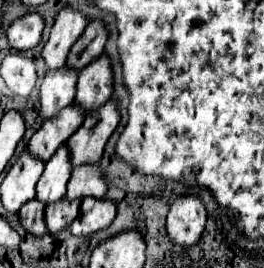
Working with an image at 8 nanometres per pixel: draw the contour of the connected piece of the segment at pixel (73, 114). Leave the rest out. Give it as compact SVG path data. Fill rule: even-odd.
M72 103L58 115L54 115L50 121L42 123L42 127L28 141L26 149L34 153L36 159L46 163L56 153L56 149L72 137L72 133L82 125L82 121L84 113Z

